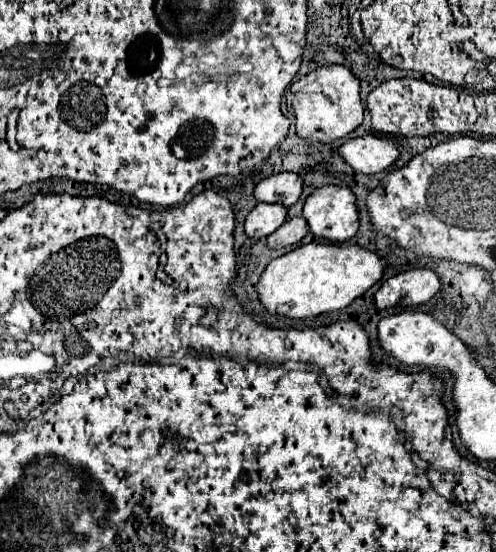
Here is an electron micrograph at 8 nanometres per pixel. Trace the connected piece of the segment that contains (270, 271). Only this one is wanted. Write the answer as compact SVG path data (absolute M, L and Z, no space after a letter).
M308 243L288 251L286 255L268 263L256 285L258 299L268 313L278 313L278 307L290 305L284 313L290 319L310 319L322 313L338 311L350 305L356 297L366 293L384 273L384 261L362 247L342 247Z

